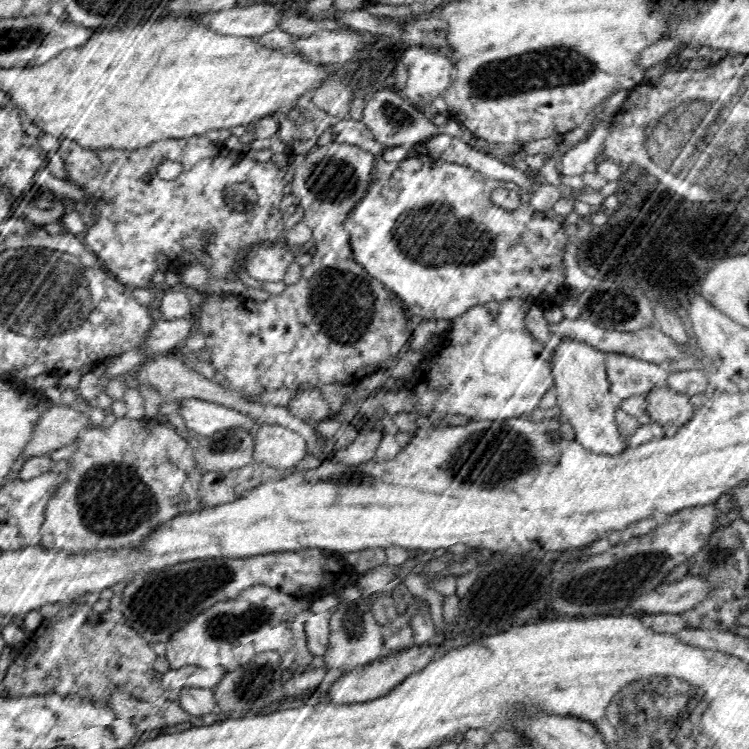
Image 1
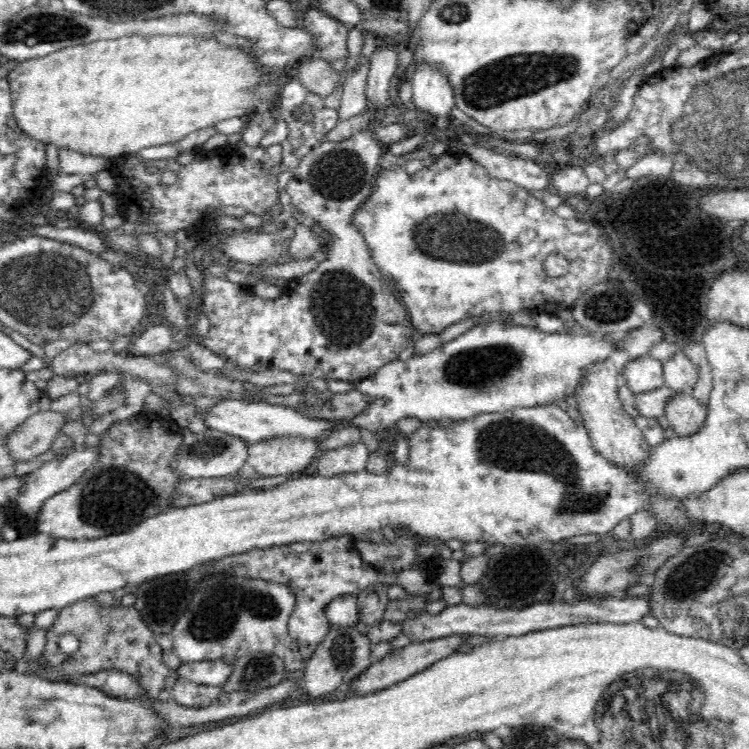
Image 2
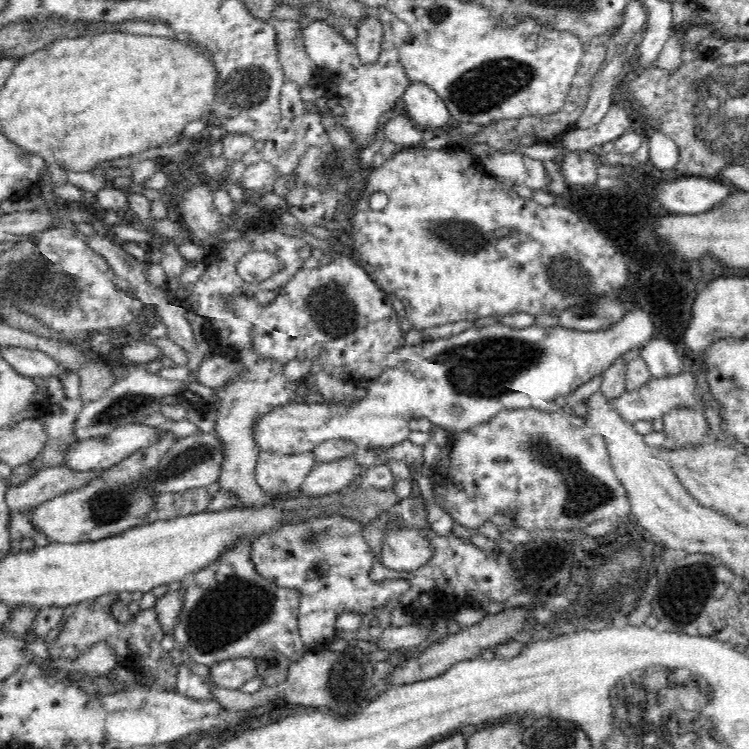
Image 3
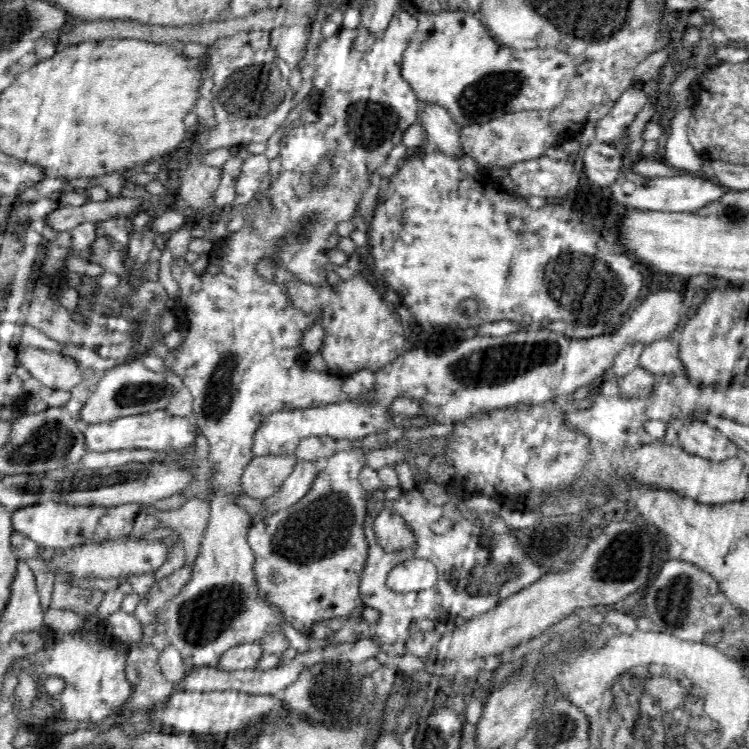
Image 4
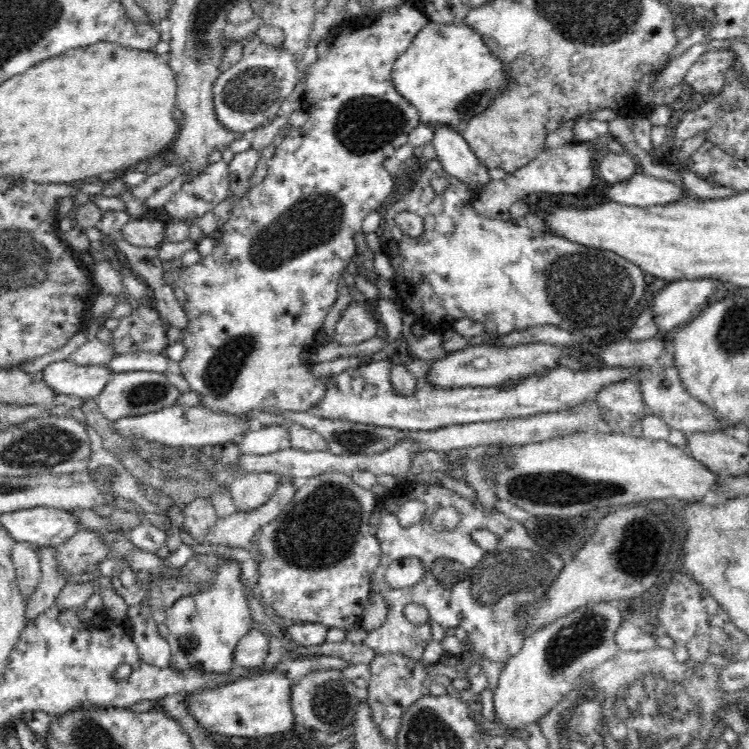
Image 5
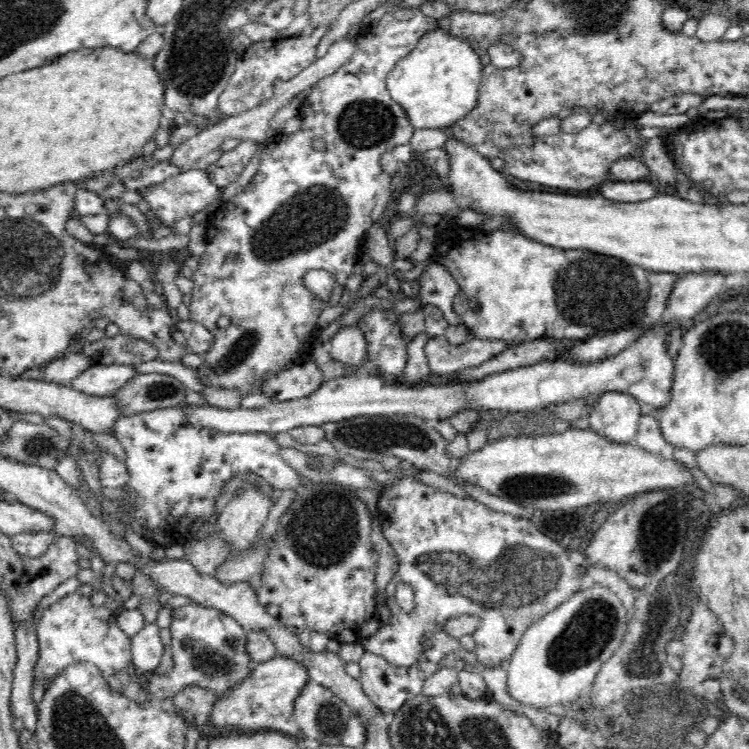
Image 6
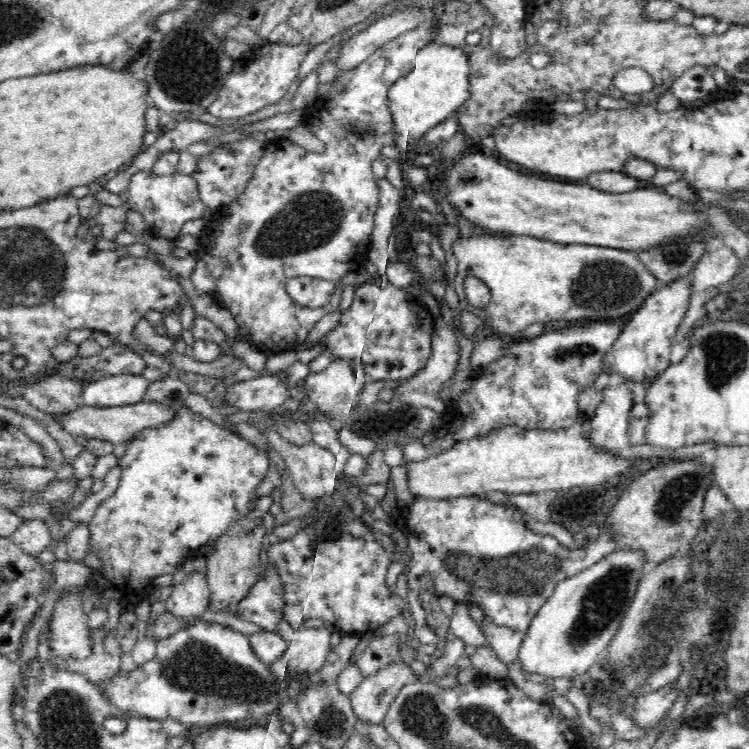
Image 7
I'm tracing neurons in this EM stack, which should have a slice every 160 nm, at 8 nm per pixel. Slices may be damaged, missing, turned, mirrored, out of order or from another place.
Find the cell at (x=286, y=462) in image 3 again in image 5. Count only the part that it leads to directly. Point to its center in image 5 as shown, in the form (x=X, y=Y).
(x=250, y=492)

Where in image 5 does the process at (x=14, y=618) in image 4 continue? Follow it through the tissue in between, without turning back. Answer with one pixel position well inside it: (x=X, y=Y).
(x=26, y=558)

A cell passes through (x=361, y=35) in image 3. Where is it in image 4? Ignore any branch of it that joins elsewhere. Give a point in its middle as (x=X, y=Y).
(x=377, y=12)

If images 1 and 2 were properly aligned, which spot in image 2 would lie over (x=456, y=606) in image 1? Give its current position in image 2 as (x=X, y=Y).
(x=450, y=609)

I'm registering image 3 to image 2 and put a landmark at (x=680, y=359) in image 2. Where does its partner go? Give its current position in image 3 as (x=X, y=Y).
(x=671, y=356)

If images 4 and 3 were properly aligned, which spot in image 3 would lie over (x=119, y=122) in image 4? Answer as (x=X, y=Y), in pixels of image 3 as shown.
(x=110, y=119)

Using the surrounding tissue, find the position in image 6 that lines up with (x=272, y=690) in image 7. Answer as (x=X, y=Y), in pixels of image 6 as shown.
(x=274, y=681)

